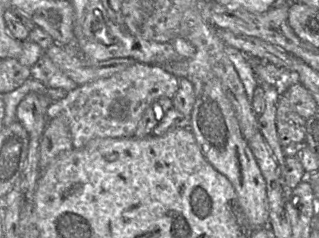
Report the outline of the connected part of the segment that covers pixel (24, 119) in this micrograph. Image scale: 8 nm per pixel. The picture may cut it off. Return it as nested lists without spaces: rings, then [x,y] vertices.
[[[30,92],[17,107],[17,120],[29,134],[34,131],[42,132],[48,123],[46,111],[50,104],[48,97]]]

